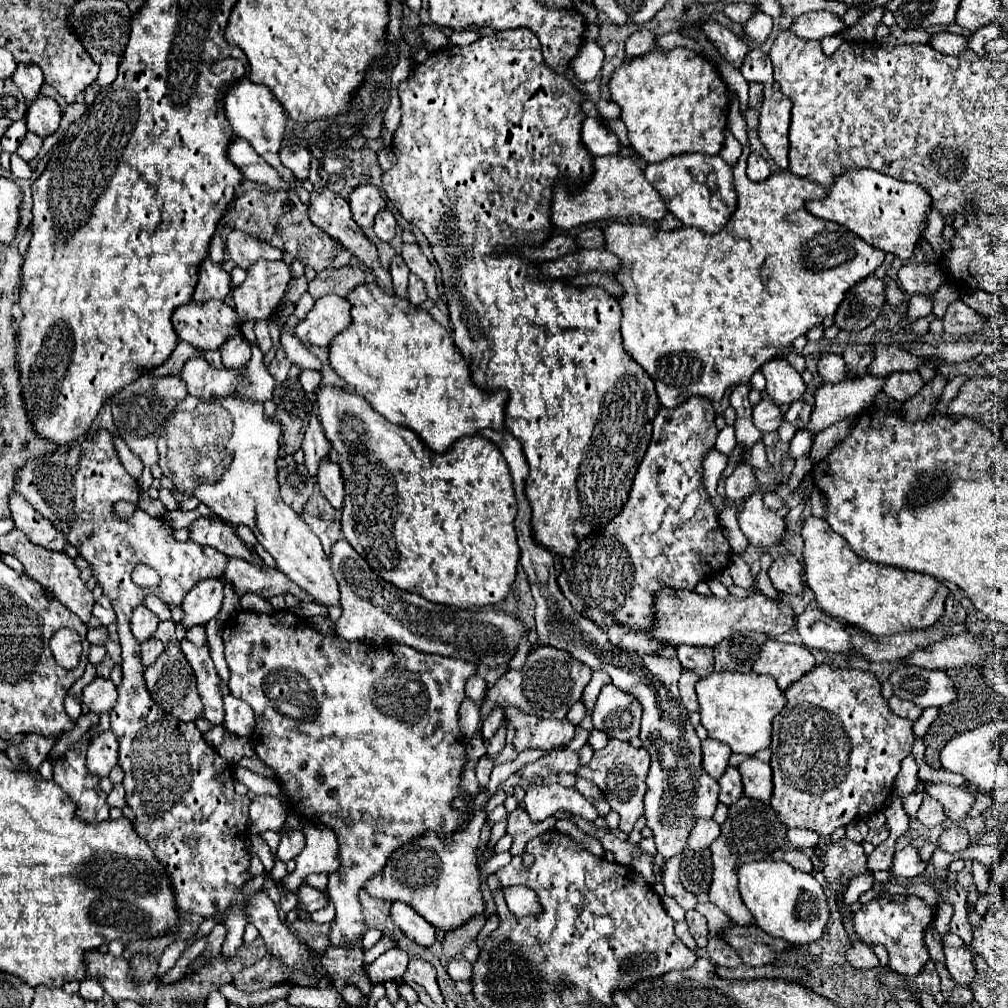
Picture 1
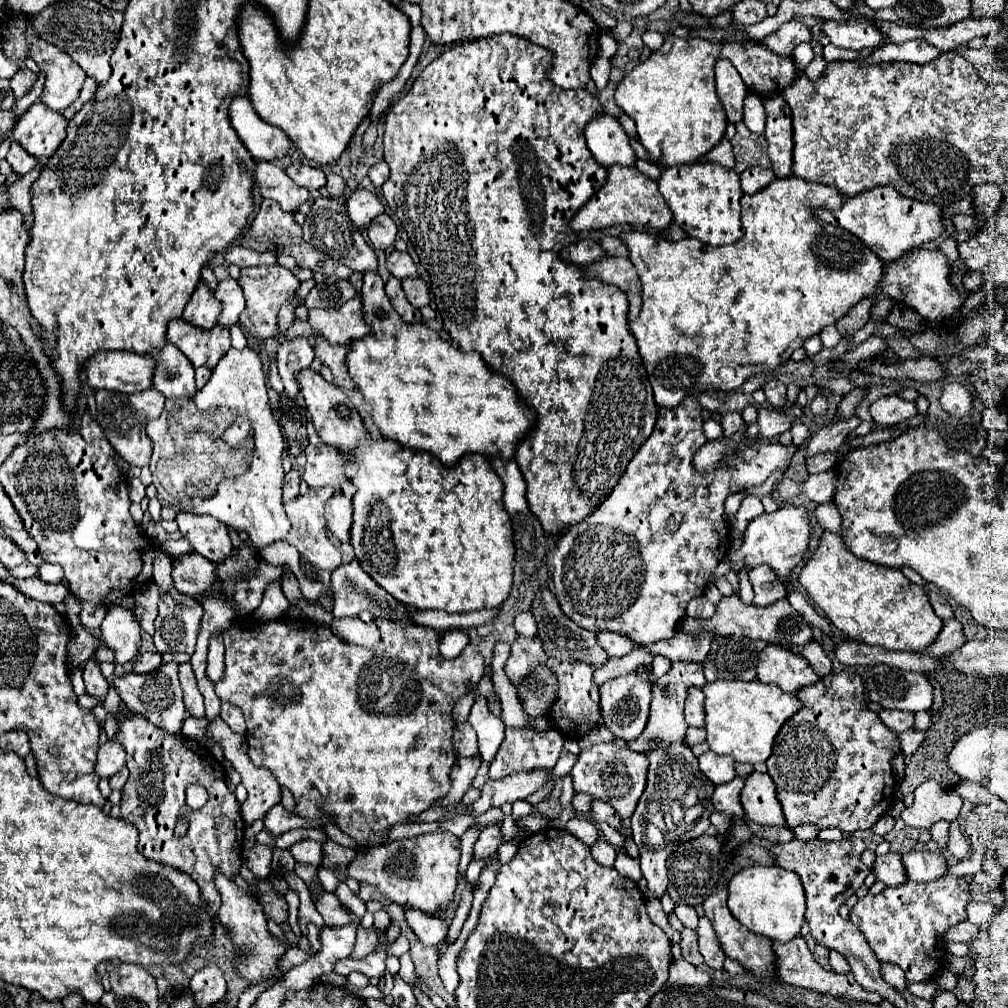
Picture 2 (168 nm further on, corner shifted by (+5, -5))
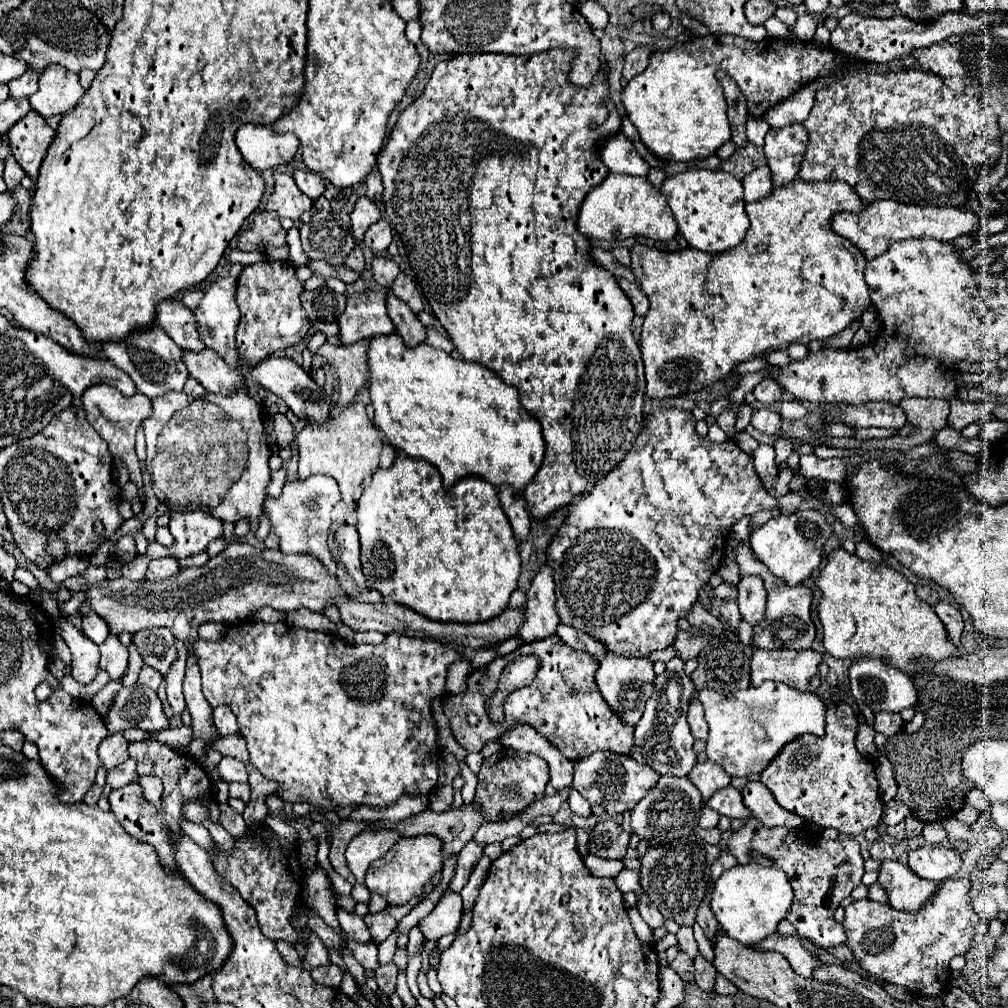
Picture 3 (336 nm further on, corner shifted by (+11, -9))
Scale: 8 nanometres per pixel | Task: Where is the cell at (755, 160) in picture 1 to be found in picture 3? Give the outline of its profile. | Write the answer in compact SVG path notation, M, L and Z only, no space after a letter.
M768 166L756 168L748 176L744 176L742 186L744 186L744 200L746 202L756 202L756 200L766 198L774 190L772 180L770 180L770 168Z

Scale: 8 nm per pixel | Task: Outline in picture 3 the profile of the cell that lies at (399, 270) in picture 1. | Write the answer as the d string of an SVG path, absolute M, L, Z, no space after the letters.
M390 290L386 294L386 308L388 308L388 316L396 326L396 332L404 338L406 346L422 344L422 340L426 338L426 328L422 326L418 316Z

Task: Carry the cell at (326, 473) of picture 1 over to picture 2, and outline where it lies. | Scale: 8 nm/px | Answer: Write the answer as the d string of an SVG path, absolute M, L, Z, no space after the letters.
M336 494L326 502L324 518L328 522L330 532L340 542L350 542L350 528L352 528L352 502L344 494Z

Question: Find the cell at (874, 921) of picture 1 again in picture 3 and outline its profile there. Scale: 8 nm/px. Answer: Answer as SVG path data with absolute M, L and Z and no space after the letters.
M968 878L942 880L940 890L934 892L934 896L918 912L902 912L902 910L892 908L890 904L880 904L880 902L866 898L866 900L858 900L846 906L846 920L844 920L848 948L852 948L856 960L860 962L864 970L872 972L874 976L886 982L908 988L910 992L922 994L922 996L940 996L946 990L948 962L958 954L966 954L978 924L980 924L980 918L970 904L970 880Z

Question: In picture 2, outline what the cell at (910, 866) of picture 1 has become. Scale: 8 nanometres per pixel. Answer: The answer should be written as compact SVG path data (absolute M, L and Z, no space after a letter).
M912 850L902 860L908 878L914 882L932 882L948 872L948 860L938 850Z

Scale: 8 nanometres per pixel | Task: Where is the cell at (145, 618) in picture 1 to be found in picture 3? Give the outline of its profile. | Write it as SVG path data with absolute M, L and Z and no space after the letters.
M110 634L98 648L100 648L100 668L104 668L114 680L122 678L128 666L128 650L120 642L120 638L116 634Z

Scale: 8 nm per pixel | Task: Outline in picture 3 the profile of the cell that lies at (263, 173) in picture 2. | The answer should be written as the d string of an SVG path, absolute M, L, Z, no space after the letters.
M274 172L274 188L270 200L266 202L266 210L274 210L280 216L298 220L310 208L312 208L312 200L298 190L292 176L284 172Z

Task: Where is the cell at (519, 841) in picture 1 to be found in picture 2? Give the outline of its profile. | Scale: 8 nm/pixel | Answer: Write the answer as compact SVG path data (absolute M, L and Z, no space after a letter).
M488 826L480 832L476 844L474 844L474 860L484 860L486 856L494 854L500 846L502 834L500 834L500 826Z

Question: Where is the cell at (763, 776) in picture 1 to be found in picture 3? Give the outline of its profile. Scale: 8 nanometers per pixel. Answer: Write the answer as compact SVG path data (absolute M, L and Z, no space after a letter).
M748 782L742 788L742 798L744 798L744 806L750 810L750 814L754 818L758 818L766 828L776 828L776 826L798 828L800 824L804 824L804 820L800 820L800 816L780 808L776 804L774 796L768 792L768 788L764 788L764 784L760 784L760 782Z

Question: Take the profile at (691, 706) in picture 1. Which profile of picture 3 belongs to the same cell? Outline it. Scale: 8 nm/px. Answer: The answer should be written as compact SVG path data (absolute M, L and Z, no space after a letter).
M692 700L690 702L690 708L688 708L688 724L690 724L690 730L692 730L692 736L694 738L706 740L708 726L706 726L706 720L704 720L704 708L702 708L702 704L698 700Z

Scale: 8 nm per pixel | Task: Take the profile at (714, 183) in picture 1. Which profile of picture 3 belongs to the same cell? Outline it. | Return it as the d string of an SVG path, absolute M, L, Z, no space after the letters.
M688 170L668 176L660 192L668 198L668 206L678 222L678 232L692 248L704 252L724 252L742 242L748 230L748 216L744 212L742 184L724 170Z

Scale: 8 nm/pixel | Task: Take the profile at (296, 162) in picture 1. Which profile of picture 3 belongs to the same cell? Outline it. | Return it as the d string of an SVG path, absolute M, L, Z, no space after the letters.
M296 170L294 172L294 180L298 184L298 188L310 196L312 200L320 198L324 194L324 180L322 176L316 176L316 172L308 172L308 170Z

